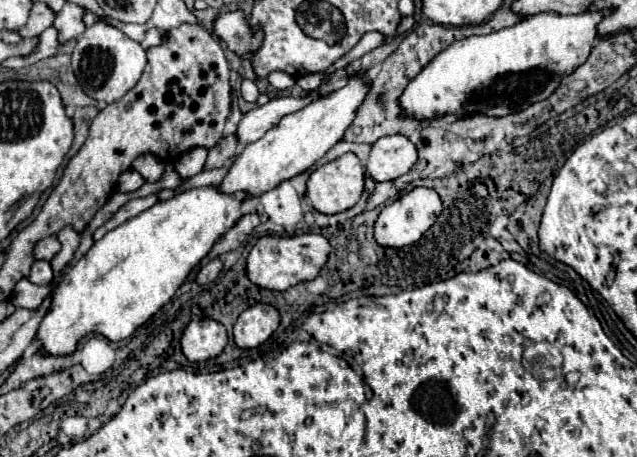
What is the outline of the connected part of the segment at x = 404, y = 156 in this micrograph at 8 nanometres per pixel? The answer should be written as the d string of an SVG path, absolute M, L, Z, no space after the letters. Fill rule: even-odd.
M403 134L383 136L371 148L367 160L367 172L377 182L395 180L407 174L415 162L417 162L417 148L407 136Z

